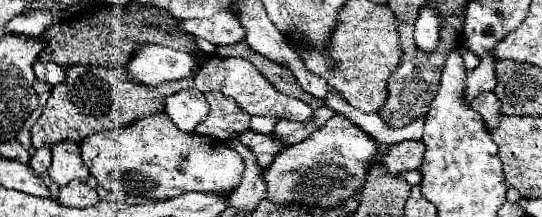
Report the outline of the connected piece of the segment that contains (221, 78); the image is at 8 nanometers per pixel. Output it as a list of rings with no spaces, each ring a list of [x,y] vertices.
[[[211,57],[207,59],[197,75],[195,75],[195,87],[203,93],[205,89],[209,91],[221,91],[223,95],[231,97],[237,101],[237,105],[247,111],[249,115],[273,115],[273,117],[281,117],[281,119],[291,119],[291,121],[307,121],[311,117],[311,107],[299,99],[287,97],[281,91],[277,91],[259,71],[257,67],[253,67],[249,61],[245,59],[217,59]]]

